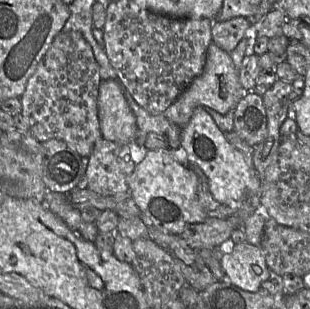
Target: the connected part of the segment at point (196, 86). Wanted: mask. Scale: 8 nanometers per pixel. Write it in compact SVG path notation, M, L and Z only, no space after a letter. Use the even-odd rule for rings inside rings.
M212 42L207 50L203 72L191 82L179 98L165 111L164 115L170 122L183 128L197 107L209 107L220 114L226 114L235 110L247 92L239 81L238 70L235 68L230 54Z

